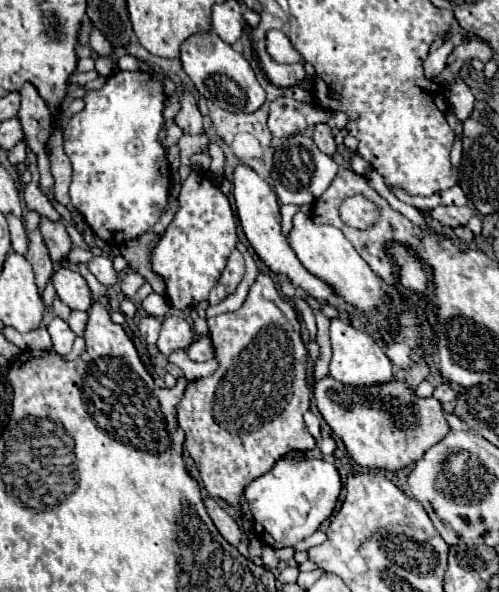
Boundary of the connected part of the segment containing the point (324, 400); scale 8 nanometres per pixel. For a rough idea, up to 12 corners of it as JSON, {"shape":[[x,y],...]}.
{"shape":[[405,382],[313,394],[351,458],[405,468],[449,432]]}

